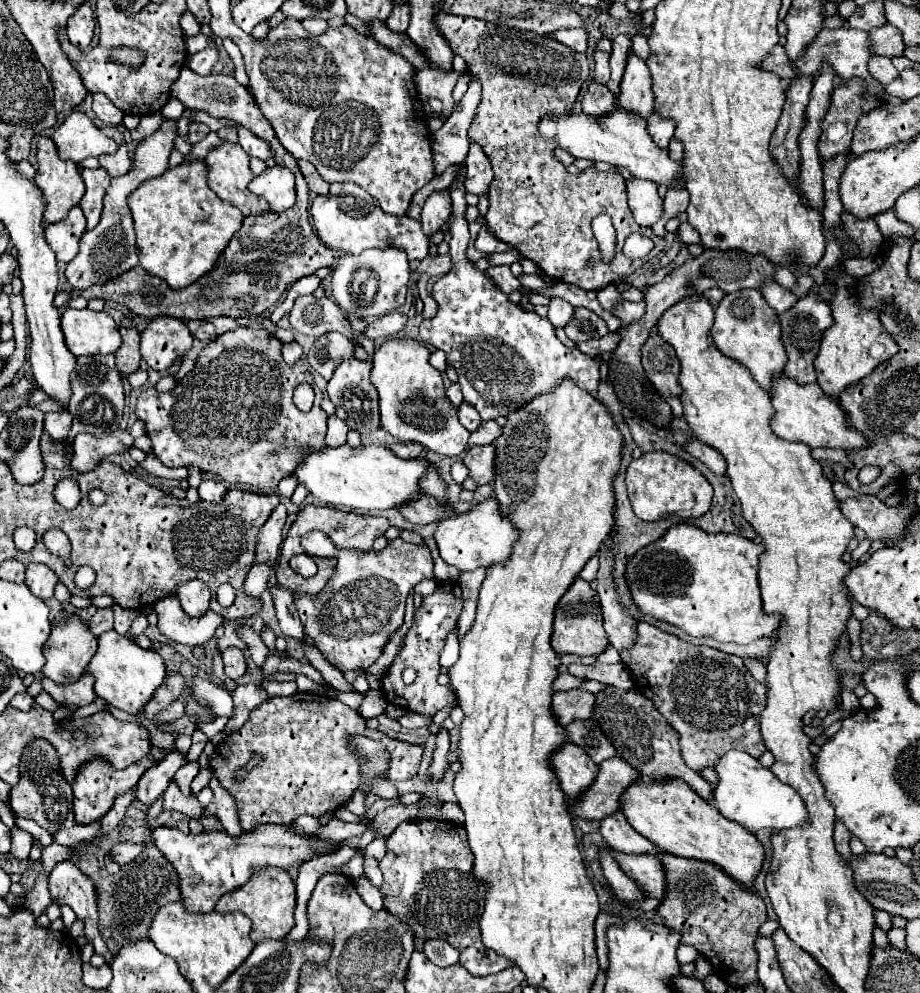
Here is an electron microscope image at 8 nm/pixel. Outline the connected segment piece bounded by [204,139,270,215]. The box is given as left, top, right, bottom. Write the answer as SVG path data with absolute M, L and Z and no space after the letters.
M222 139L220 145L216 145L208 151L204 163L206 163L206 169L208 169L208 185L222 201L230 201L234 207L238 207L242 211L242 215L270 211L268 203L262 197L248 191L248 183L252 181L254 175L250 173L250 167L248 167L250 157L244 153L244 149L238 143L230 143L230 141Z

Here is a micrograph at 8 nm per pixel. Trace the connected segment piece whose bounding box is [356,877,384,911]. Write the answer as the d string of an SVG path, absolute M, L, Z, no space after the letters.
M360 877L360 879L356 881L356 889L358 889L358 895L362 897L362 901L364 901L370 909L374 909L374 911L384 909L384 901L382 901L380 891L378 891L366 877Z

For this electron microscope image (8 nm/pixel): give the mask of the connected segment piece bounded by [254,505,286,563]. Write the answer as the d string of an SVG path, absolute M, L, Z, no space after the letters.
M278 505L272 515L268 517L266 525L262 527L258 535L258 545L256 545L256 561L254 563L276 563L278 557L278 547L282 541L282 527L286 523L286 507Z

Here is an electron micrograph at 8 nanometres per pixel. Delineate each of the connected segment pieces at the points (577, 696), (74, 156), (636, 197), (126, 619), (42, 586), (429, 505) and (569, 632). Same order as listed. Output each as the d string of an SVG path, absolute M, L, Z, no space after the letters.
M570 689L554 693L552 697L552 715L560 727L568 727L574 721L588 719L592 715L594 695L582 689Z
M72 111L62 125L56 127L52 135L56 149L62 159L82 161L86 157L98 157L104 153L114 153L118 149L116 141L106 137L84 113Z
M632 177L626 181L628 191L628 205L632 209L634 219L640 225L652 225L662 215L662 199L656 193L654 181L642 181L638 177Z
M116 604L111 608L114 614L113 629L121 635L125 635L130 629L132 622L138 617L138 615L142 614L141 608L124 609Z
M30 563L26 567L26 585L30 587L30 591L36 597L50 599L56 583L58 583L56 573L50 571L46 565L42 565L42 563Z
M420 497L418 501L410 501L410 505L406 507L400 507L400 513L410 521L410 523L416 523L416 525L426 525L426 523L432 523L436 519L442 519L444 513L446 513L448 505L438 505L432 497Z
M580 577L574 579L570 589L558 601L554 615L556 617L554 617L554 631L552 631L552 647L556 653L596 657L606 649L608 637L606 637L606 631L602 627L598 593L584 579L580 579Z

